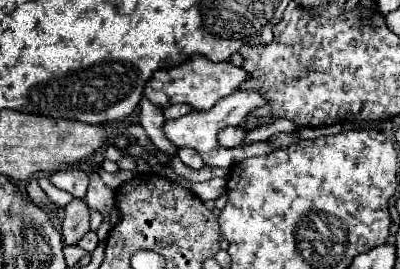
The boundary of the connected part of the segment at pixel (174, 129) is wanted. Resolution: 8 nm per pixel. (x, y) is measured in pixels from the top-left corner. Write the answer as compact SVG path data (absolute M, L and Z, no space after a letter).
M235 91L229 97L225 97L223 101L219 101L209 111L191 111L191 113L175 119L175 121L165 121L163 131L165 131L165 137L175 147L191 147L191 149L195 149L201 155L205 167L213 167L213 169L215 167L225 167L227 169L227 167L233 167L233 165L237 165L239 161L243 161L245 157L251 157L251 155L235 155L235 149L221 147L219 141L217 141L217 133L227 125L239 125L241 121L245 121L245 117L253 109L257 109L261 105L265 105L263 95L259 95L255 91Z

